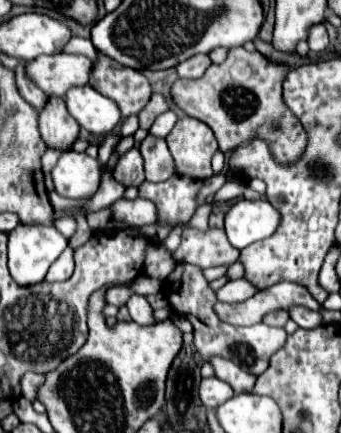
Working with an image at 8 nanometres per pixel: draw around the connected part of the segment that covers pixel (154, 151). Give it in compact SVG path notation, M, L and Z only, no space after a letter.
M147 135L143 141L141 141L141 155L145 159L145 175L147 175L147 181L153 181L153 183L161 183L161 181L167 181L169 177L175 175L175 167L173 167L173 157L167 149L167 143L165 139L161 137L155 137L155 135Z

